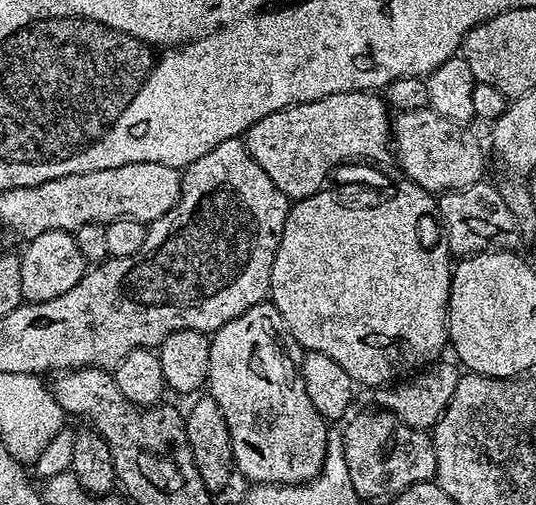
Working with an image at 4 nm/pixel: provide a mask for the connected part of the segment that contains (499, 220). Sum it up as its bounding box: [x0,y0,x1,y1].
[437,182,520,258]

